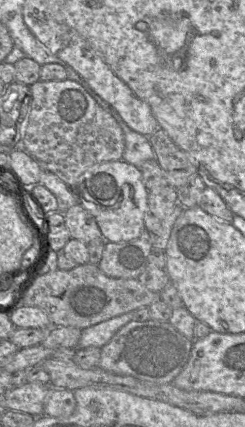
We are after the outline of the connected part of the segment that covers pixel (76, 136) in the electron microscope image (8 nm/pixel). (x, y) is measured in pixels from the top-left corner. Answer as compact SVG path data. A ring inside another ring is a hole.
M39 80L30 86L30 106L22 143L42 170L48 170L70 187L76 187L84 174L103 162L122 159L124 132L114 117L76 81Z

